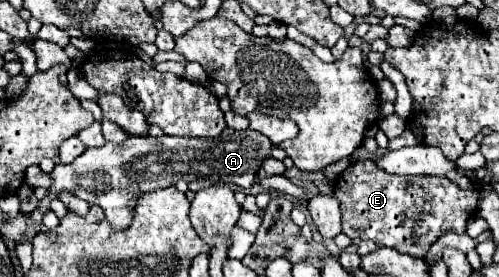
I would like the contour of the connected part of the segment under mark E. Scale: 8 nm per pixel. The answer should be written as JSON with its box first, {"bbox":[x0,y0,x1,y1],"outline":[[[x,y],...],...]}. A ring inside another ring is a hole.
{"bbox":[334,161,480,257],"outline":[[[354,161],[336,179],[334,197],[342,209],[342,233],[350,239],[372,239],[380,247],[424,257],[442,233],[466,231],[466,223],[476,215],[480,189],[460,189],[432,175],[390,175],[372,161]]]}

